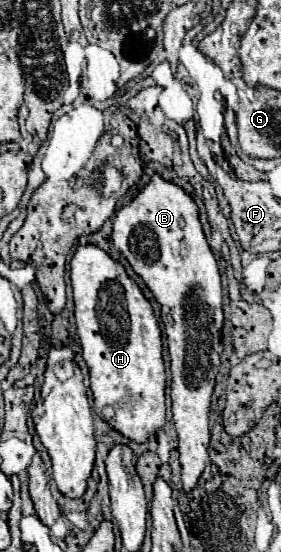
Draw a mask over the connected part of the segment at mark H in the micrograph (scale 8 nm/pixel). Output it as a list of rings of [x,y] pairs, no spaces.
[[[78,245],[70,261],[70,283],[74,291],[76,329],[82,345],[82,357],[90,371],[90,389],[94,393],[96,413],[116,431],[138,443],[146,441],[164,427],[164,389],[166,371],[162,361],[162,331],[154,315],[152,303],[140,287],[128,277],[126,269],[96,245]]]

